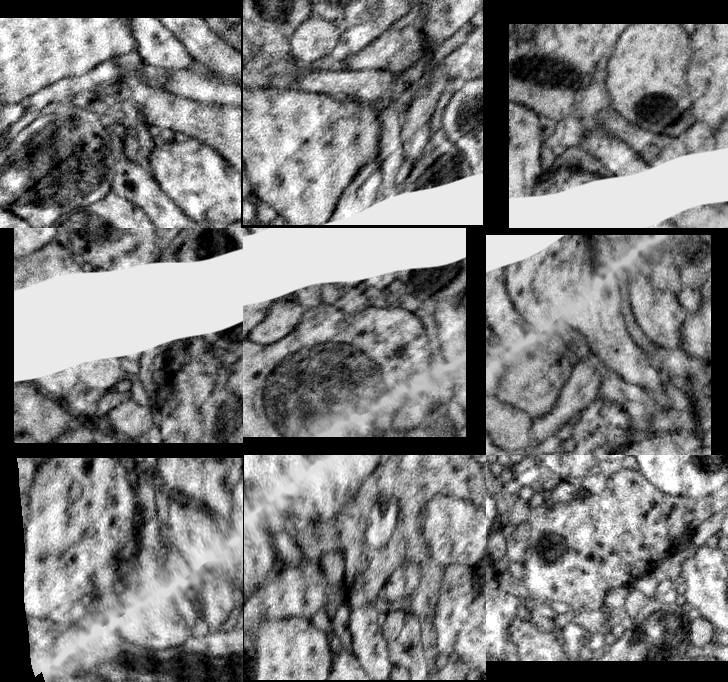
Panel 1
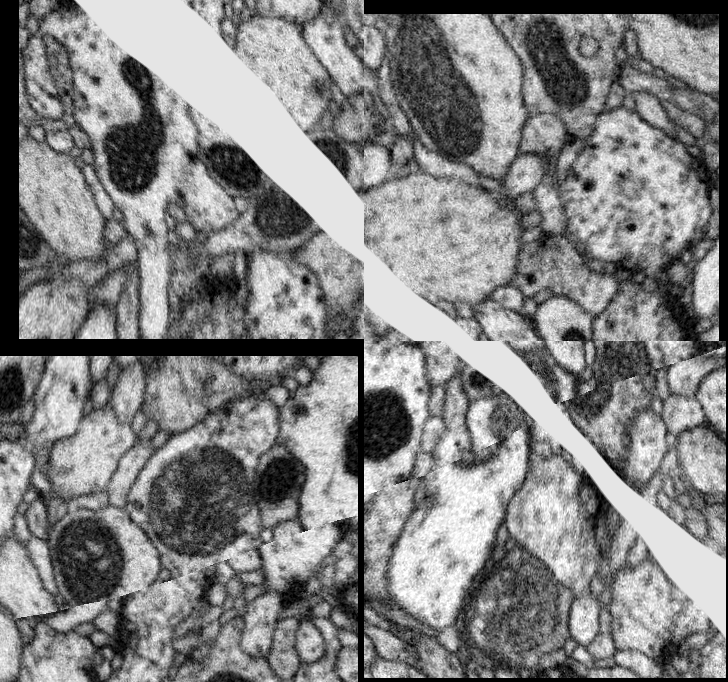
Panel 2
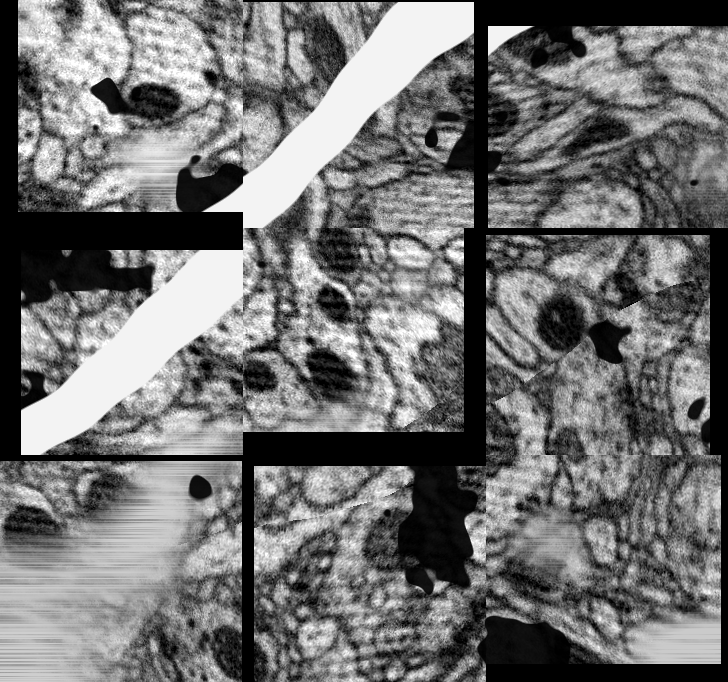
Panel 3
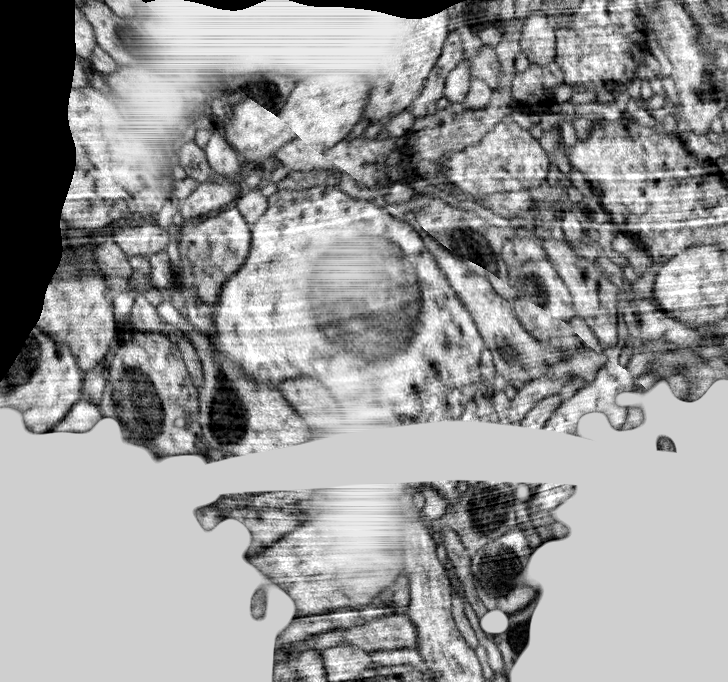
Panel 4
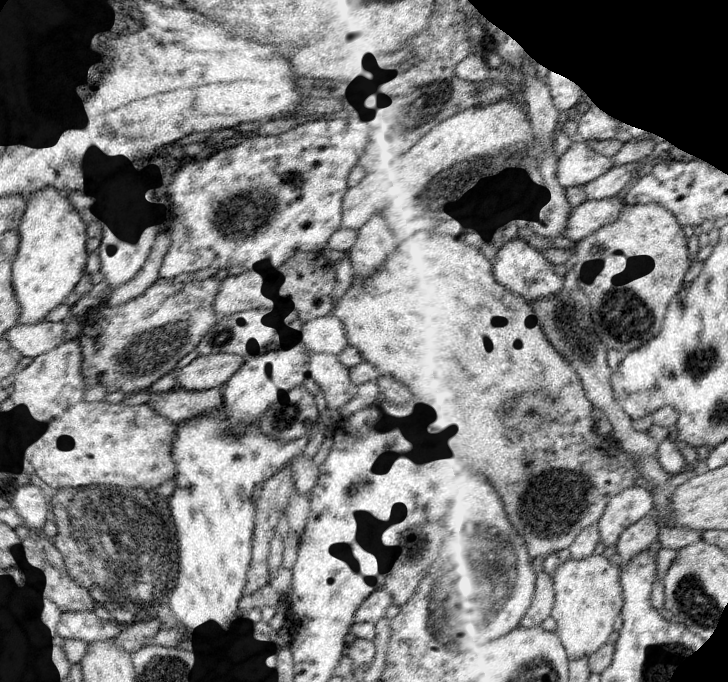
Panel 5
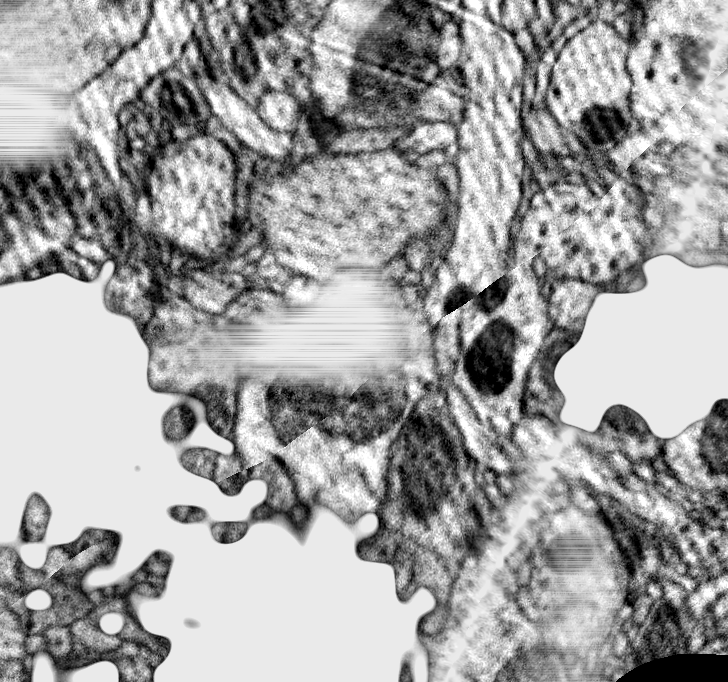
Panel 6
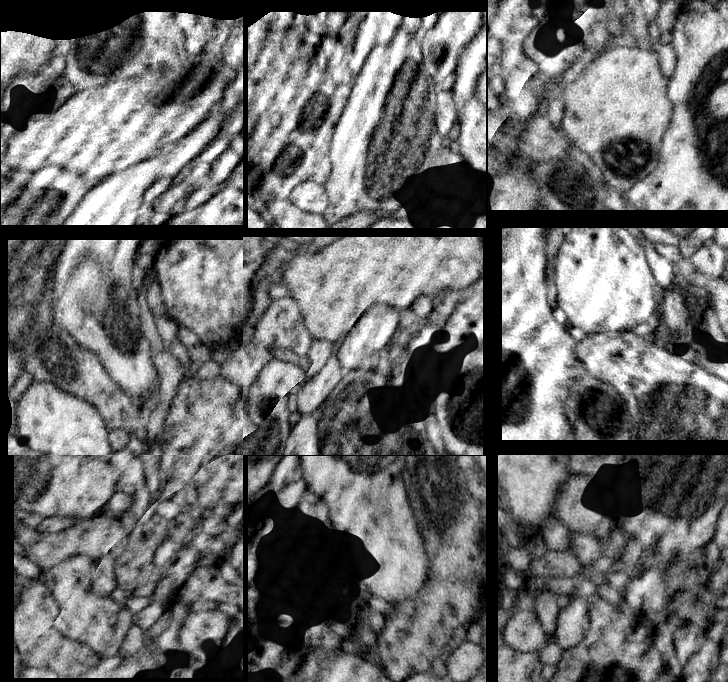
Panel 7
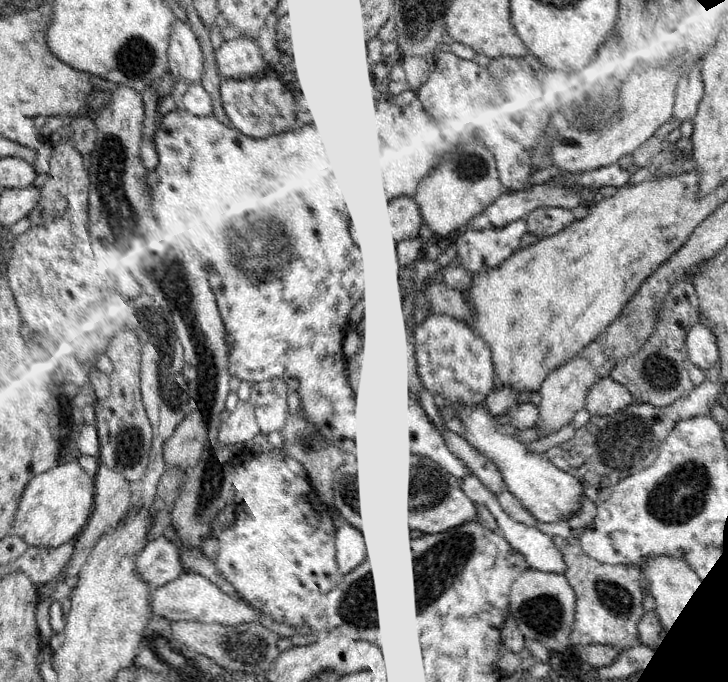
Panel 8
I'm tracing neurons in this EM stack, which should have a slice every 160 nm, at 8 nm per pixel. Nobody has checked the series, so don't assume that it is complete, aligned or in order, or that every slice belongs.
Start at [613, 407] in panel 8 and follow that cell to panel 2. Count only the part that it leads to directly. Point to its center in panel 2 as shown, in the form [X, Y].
[542, 134]

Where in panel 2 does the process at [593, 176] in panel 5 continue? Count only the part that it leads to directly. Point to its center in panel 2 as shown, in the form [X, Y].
[368, 44]

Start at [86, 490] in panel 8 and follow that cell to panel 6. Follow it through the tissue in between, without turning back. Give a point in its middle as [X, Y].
[724, 435]

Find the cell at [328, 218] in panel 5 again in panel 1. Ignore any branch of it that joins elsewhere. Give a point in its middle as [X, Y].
[204, 186]

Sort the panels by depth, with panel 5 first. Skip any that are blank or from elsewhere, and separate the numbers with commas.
5, 2, 7, 6, 3, 1, 4, 8

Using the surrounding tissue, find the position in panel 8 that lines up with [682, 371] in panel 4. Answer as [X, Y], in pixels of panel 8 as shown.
[109, 568]

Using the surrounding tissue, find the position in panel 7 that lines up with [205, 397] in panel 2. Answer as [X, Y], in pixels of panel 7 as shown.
[661, 339]

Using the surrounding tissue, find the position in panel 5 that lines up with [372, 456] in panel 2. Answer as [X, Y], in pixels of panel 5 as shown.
[347, 514]

